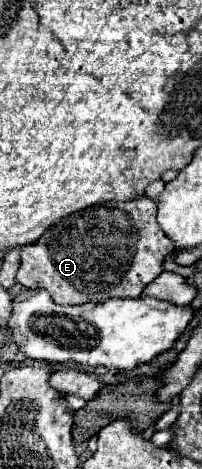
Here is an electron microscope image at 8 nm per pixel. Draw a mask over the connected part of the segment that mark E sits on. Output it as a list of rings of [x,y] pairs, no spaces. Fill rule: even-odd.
[[[140,194],[132,200],[102,202],[90,206],[88,210],[74,212],[58,220],[42,238],[34,244],[20,248],[20,268],[16,280],[26,288],[44,288],[50,292],[52,300],[58,304],[86,304],[86,302],[104,302],[108,298],[138,298],[142,290],[162,272],[162,262],[168,256],[174,256],[174,244],[156,222],[156,200]]]

